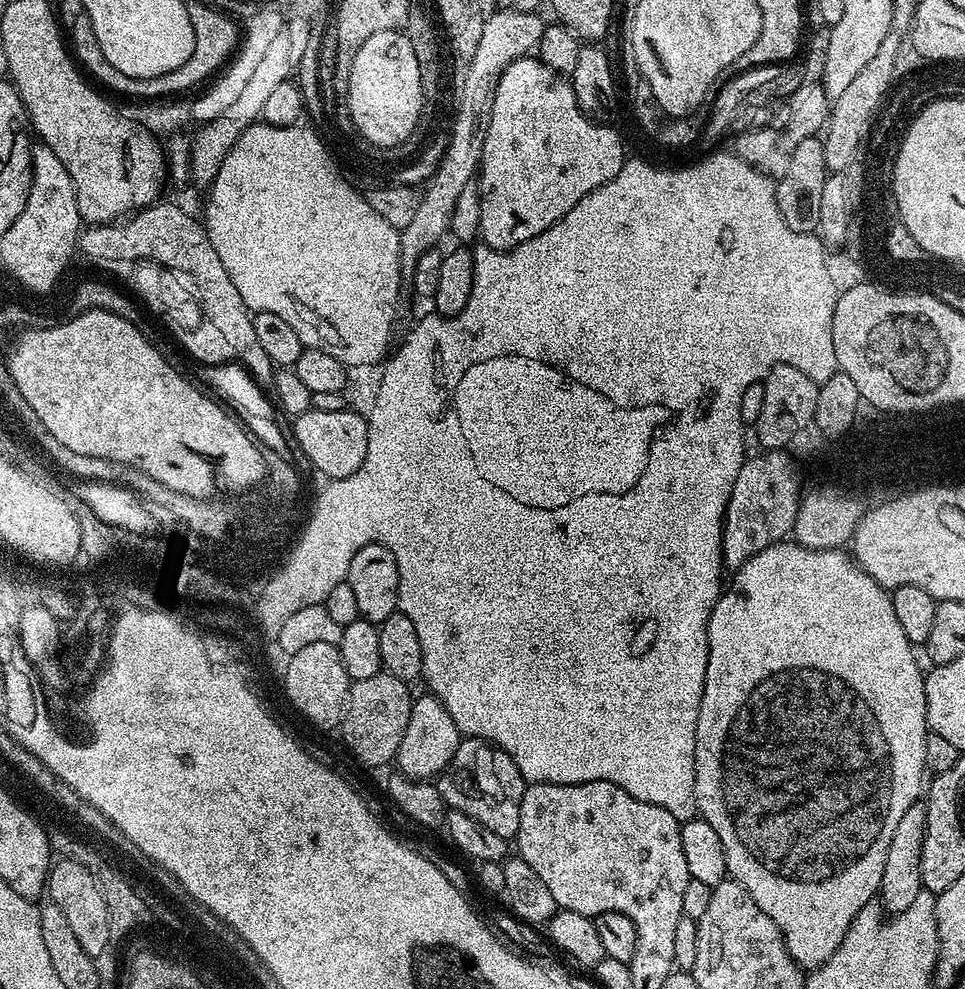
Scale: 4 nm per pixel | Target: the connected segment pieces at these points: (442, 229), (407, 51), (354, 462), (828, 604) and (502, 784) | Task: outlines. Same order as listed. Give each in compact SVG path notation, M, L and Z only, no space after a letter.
M499 9L493 12L491 18L483 27L481 41L478 42L478 49L474 52L474 58L469 62L468 74L464 76L458 90L460 98L457 97L456 107L452 116L449 131L449 140L441 162L437 166L434 175L428 180L425 190L421 195L418 211L414 214L413 221L401 229L399 242L399 264L400 274L403 279L411 279L414 267L418 264L419 258L426 250L437 247L440 240L451 231L451 220L456 208L456 201L466 184L473 181L479 171L482 149L485 146L486 133L490 126L490 117L493 114L494 94L497 93L498 82L506 66L520 60L521 57L529 55L540 43L541 36L546 27L539 13L520 12L512 9Z
M382 30L374 34L365 45L354 55L354 62L350 69L349 88L346 91L346 99L349 104L353 122L360 124L360 128L367 136L378 141L380 147L390 146L394 141L400 140L416 121L418 107L418 85L416 85L417 63L414 58L416 48L410 46L410 38L407 34L401 37L392 36L392 30Z
M311 408L306 414L295 417L291 421L294 437L306 454L311 467L328 476L329 481L341 480L358 470L366 458L366 442L368 441L368 421L363 415L349 410L318 410Z
M781 542L772 544L766 550L754 554L740 568L731 573L732 581L727 581L726 587L720 593L720 600L714 606L710 614L708 623L708 661L706 662L706 682L702 690L702 706L698 710L698 730L696 731L696 741L694 742L694 794L696 795L697 813L714 830L718 833L718 838L722 842L722 850L726 850L726 866L728 867L728 876L737 880L754 898L758 910L778 926L782 938L786 942L786 950L794 958L794 962L800 965L801 969L811 970L820 968L838 950L842 938L846 938L846 930L850 922L868 904L877 899L880 883L882 882L882 866L886 866L886 850L890 850L890 838L894 835L894 829L898 826L898 821L902 819L902 814L910 810L912 804L917 803L922 796L922 785L926 780L926 769L924 759L926 758L926 738L929 734L928 719L926 718L926 690L924 689L925 673L920 672L916 665L916 656L914 646L906 638L902 631L902 626L898 622L898 617L894 615L894 606L892 605L891 595L883 588L882 585L870 574L866 574L860 569L860 565L847 551L837 550L835 548L804 548L795 542Z
M475 738L461 739L451 764L435 781L436 789L451 811L461 812L474 822L482 822L486 830L494 830L502 839L511 841L518 830L526 781L514 766L514 758L490 744Z

